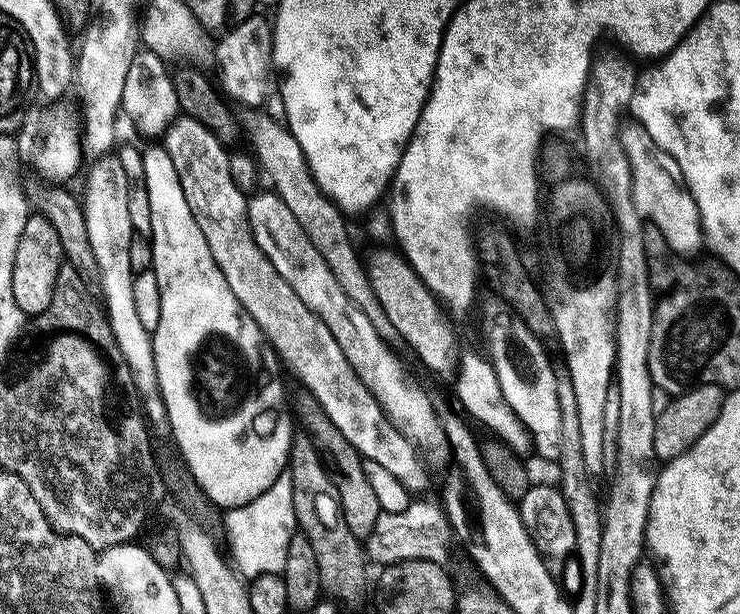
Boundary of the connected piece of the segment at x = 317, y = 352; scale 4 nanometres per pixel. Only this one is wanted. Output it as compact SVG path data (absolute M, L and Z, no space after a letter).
M185 115L173 120L172 125L163 133L162 147L170 154L174 170L178 170L178 182L182 182L182 194L190 206L190 214L194 214L194 222L198 222L198 230L202 230L202 238L206 238L206 246L210 246L210 254L218 270L222 270L234 298L238 298L240 305L254 318L254 322L264 332L265 341L271 345L277 357L292 367L293 374L304 383L306 391L319 402L322 410L334 422L334 426L338 426L340 433L356 447L356 451L364 460L379 462L385 470L390 470L390 474L394 474L394 478L398 478L398 482L406 486L409 494L427 493L424 491L428 488L430 474L416 448L392 425L391 420L380 408L380 404L370 394L368 387L360 381L358 374L354 374L350 362L346 362L346 354L342 354L338 342L334 342L334 334L326 330L323 322L304 305L302 298L298 298L298 294L290 290L290 286L278 274L278 270L274 270L266 254L262 254L250 230L248 196L234 182L228 165L229 149L220 144L214 138L214 134L210 134L210 130L202 126L202 122Z

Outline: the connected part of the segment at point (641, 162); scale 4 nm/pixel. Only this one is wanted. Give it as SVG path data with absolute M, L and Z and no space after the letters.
M638 122L632 124L619 129L619 143L628 159L634 206L647 223L654 225L664 235L672 251L692 254L702 244L700 212L696 209L694 198L688 193L682 170L669 152L656 145L643 126Z

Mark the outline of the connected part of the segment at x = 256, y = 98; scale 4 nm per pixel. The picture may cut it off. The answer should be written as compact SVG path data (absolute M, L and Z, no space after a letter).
M253 14L244 21L235 22L214 48L214 60L220 63L220 76L226 87L232 91L231 99L246 104L250 110L261 107L260 103L274 88L274 65L272 62L272 26L273 21L259 14Z

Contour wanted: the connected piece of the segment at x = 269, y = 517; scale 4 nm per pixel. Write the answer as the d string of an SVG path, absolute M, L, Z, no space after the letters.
M279 476L258 498L241 508L229 508L224 520L228 527L228 538L232 546L231 559L234 568L241 577L251 578L263 571L283 573L284 563L288 560L288 547L292 544L292 531L296 532L296 502L292 491L292 477Z

